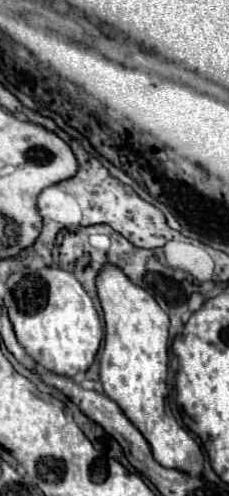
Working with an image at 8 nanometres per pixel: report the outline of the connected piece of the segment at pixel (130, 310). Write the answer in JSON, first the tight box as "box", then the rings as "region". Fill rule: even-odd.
{"box":[97,265,203,477],"region":[[[105,265],[97,277],[99,301],[105,315],[105,347],[101,355],[101,385],[127,419],[141,431],[151,445],[153,457],[167,469],[177,469],[193,477],[203,475],[203,453],[193,437],[175,421],[167,405],[167,351],[169,317],[157,301],[141,287],[133,285],[125,273]],[[189,457],[195,457],[189,461]]]}

